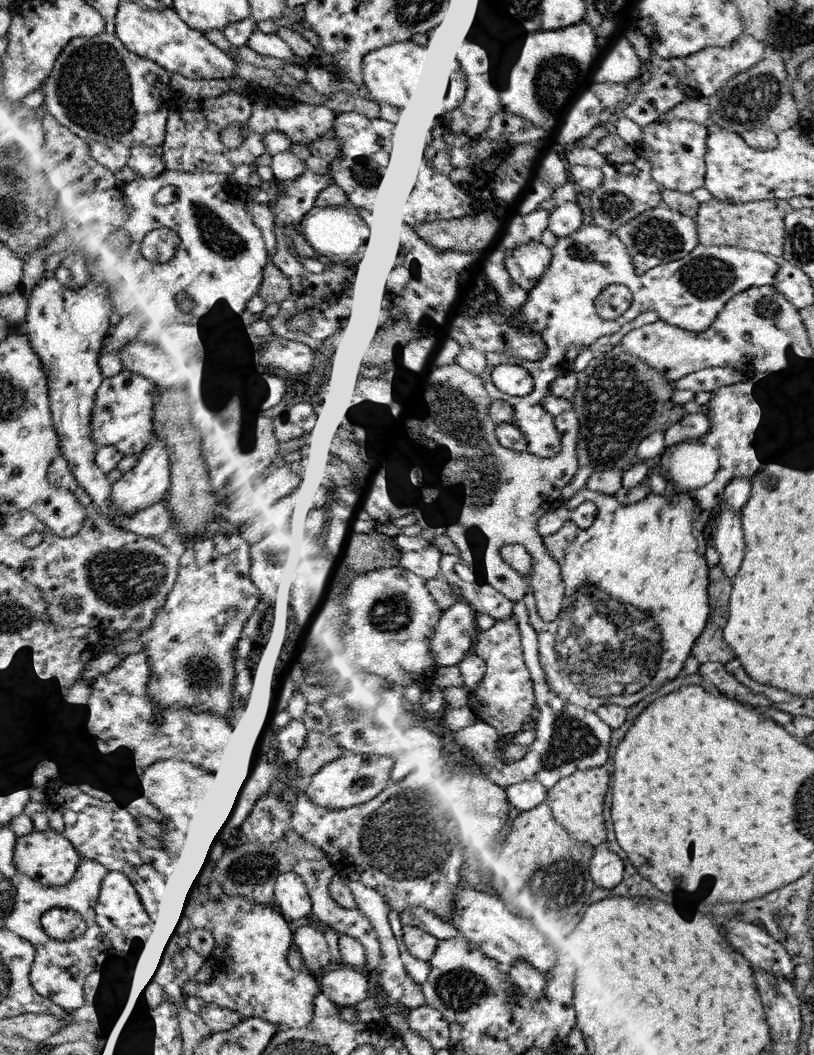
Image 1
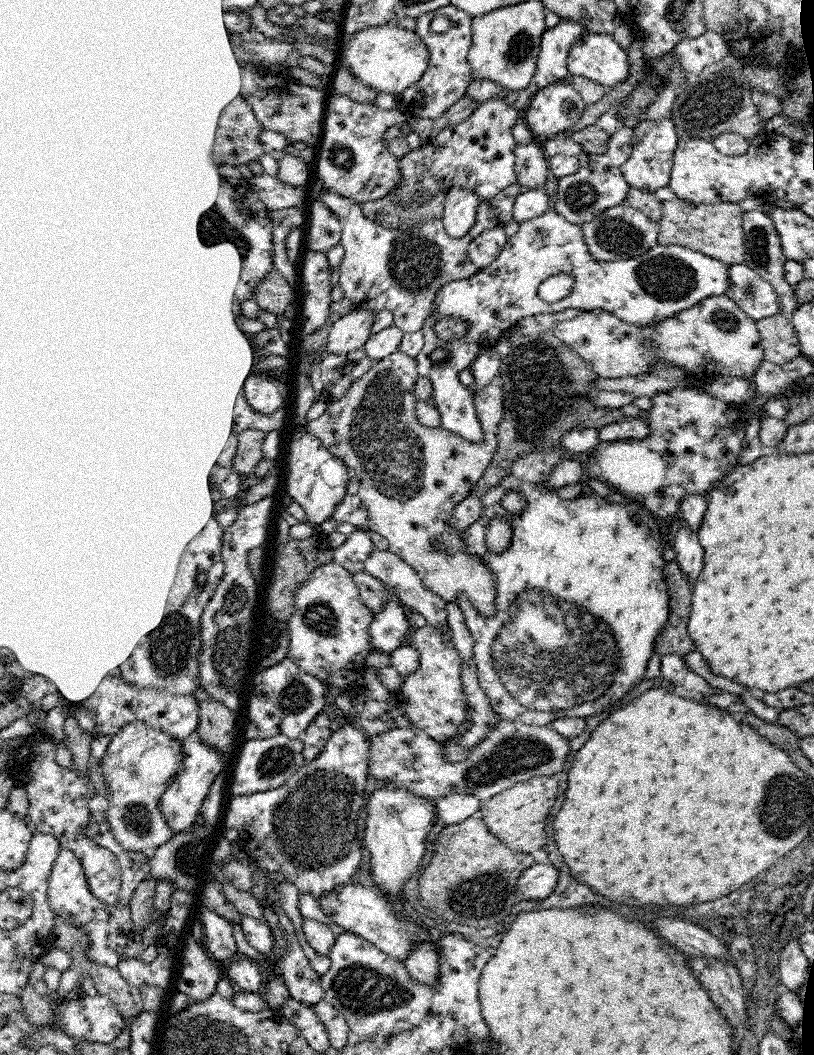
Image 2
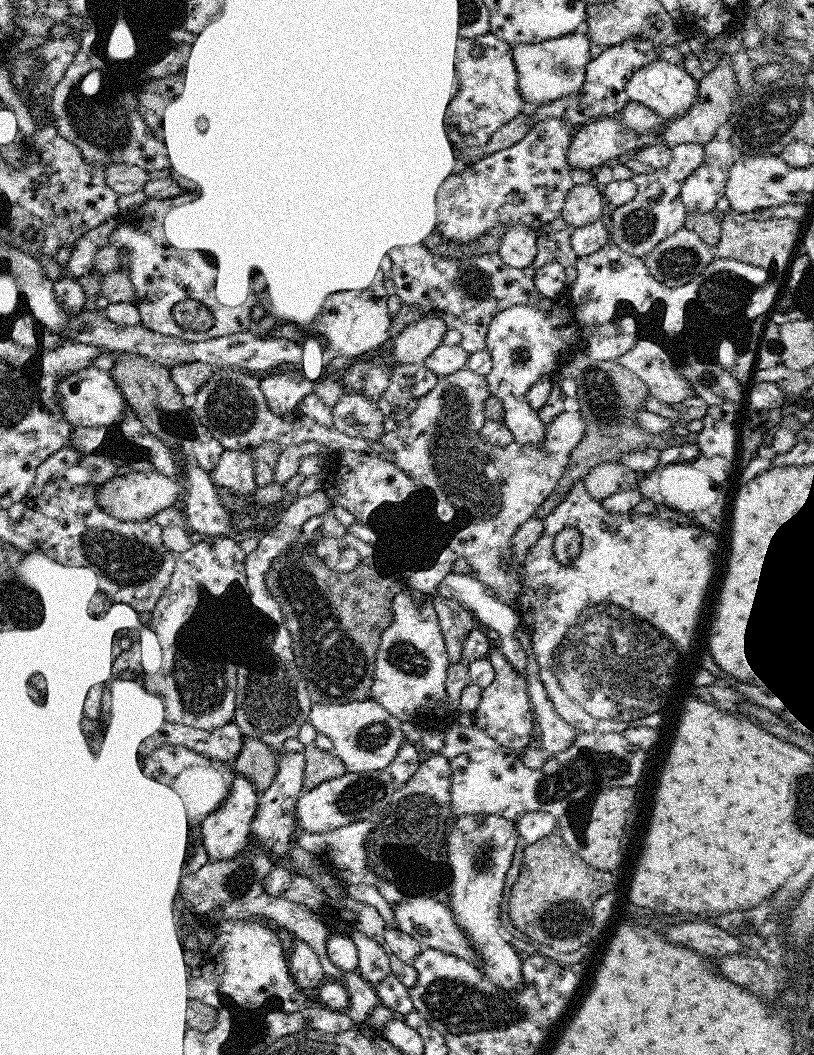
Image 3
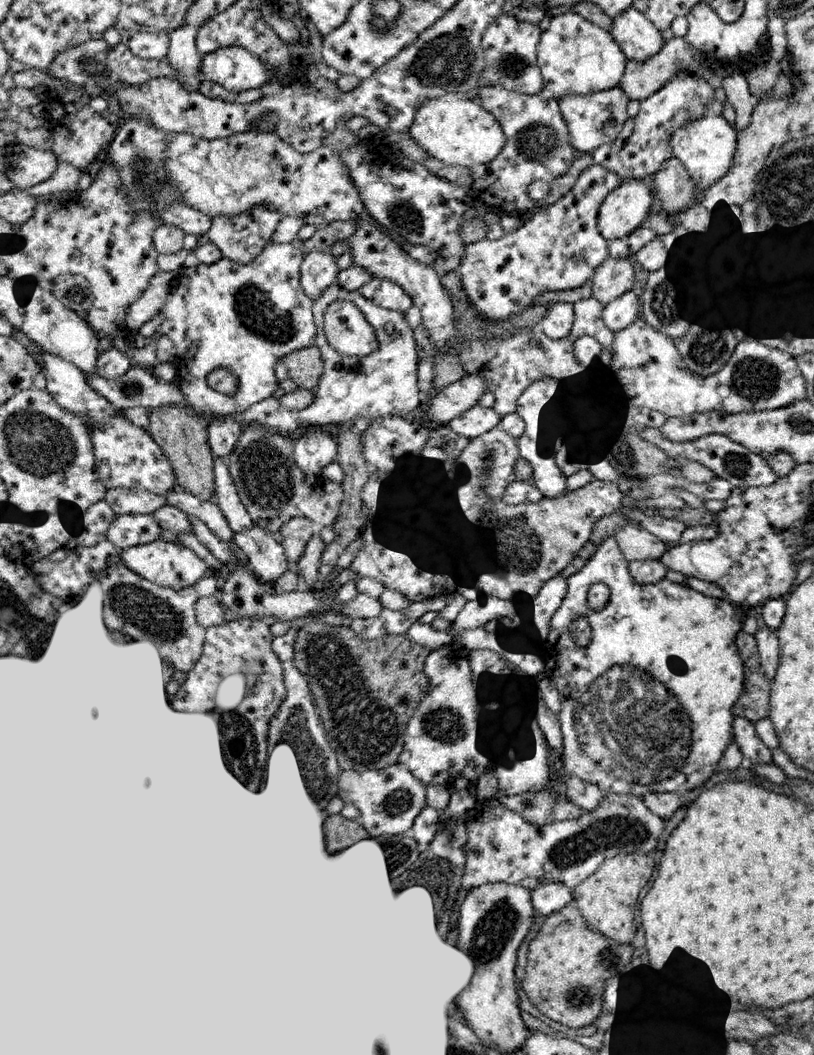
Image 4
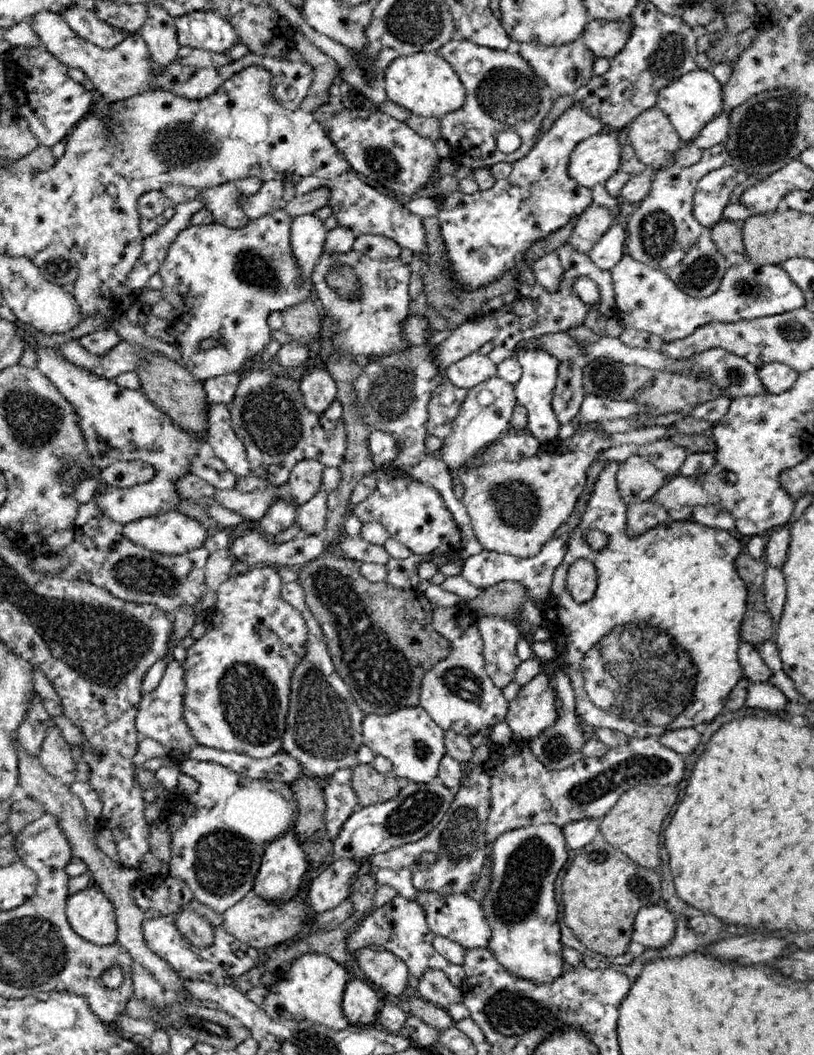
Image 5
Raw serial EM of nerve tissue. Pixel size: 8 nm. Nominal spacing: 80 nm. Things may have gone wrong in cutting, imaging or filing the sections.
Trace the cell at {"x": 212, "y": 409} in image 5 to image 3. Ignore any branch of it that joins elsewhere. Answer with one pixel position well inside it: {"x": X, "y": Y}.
{"x": 206, "y": 449}

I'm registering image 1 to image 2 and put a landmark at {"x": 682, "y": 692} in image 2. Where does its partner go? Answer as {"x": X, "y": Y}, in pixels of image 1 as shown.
{"x": 717, "y": 698}

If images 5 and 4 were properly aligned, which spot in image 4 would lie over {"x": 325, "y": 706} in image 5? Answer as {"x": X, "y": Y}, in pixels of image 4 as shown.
{"x": 303, "y": 760}

